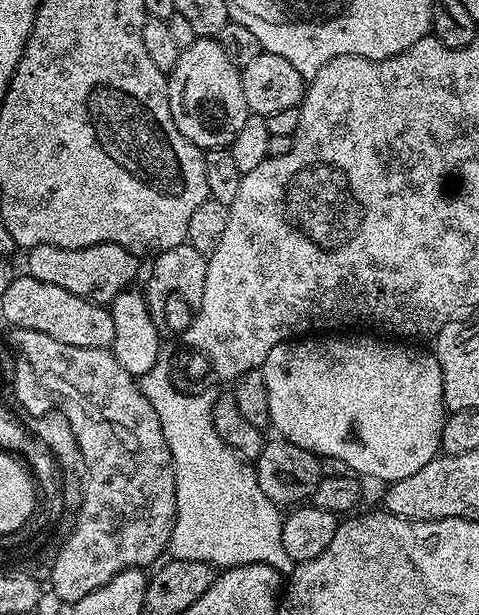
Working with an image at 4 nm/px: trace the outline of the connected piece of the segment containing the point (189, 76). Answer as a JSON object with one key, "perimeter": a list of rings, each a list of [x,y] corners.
{"perimeter":[[[195,37],[192,45],[184,44],[179,51],[177,67],[167,79],[167,90],[169,91],[169,111],[173,111],[173,123],[177,123],[177,131],[185,135],[201,150],[226,149],[231,140],[245,127],[245,119],[249,115],[245,103],[245,91],[243,90],[243,75],[239,68],[221,51],[221,43],[214,37]]]}

